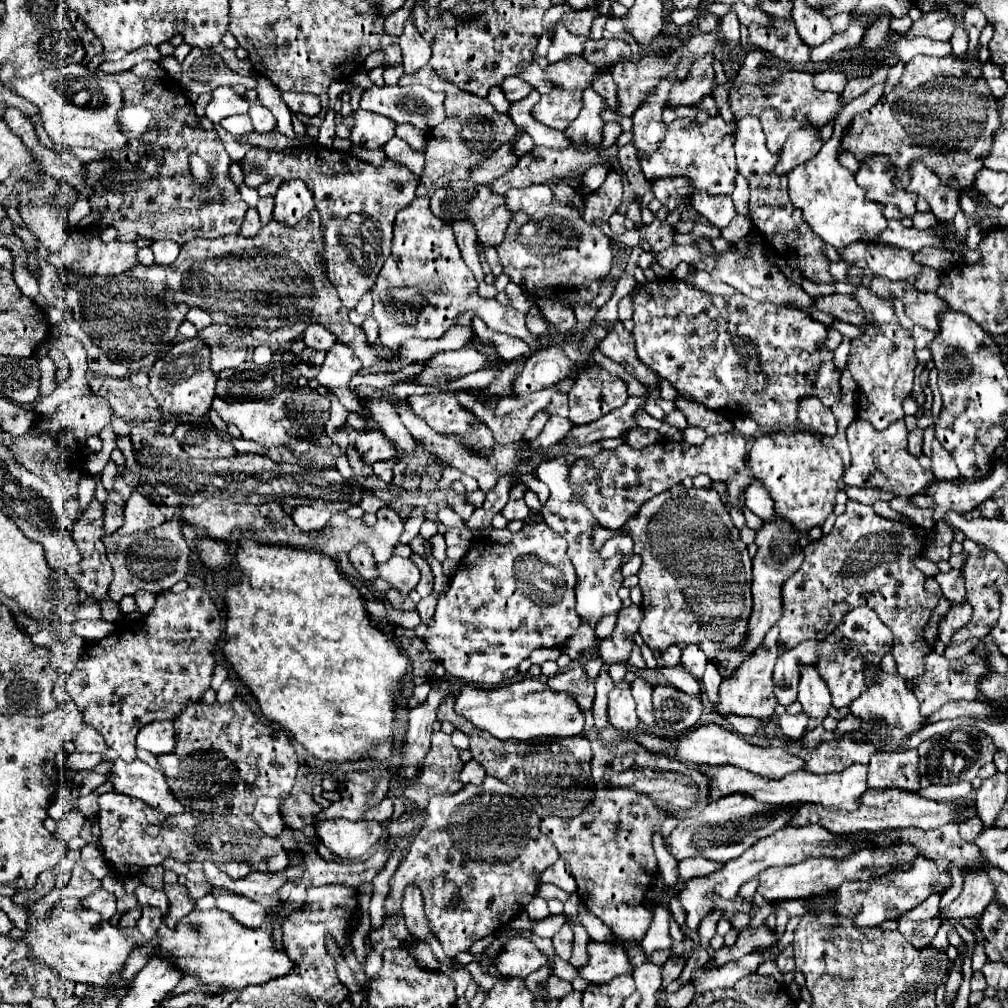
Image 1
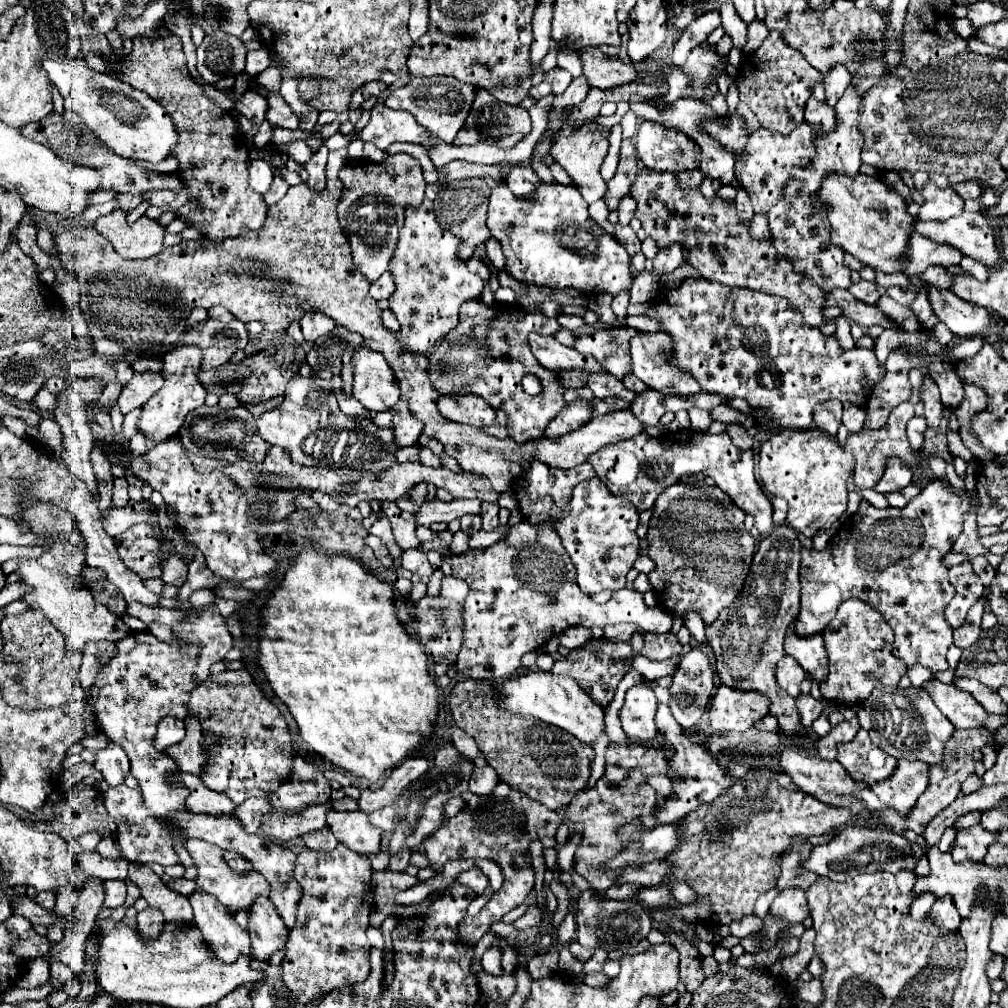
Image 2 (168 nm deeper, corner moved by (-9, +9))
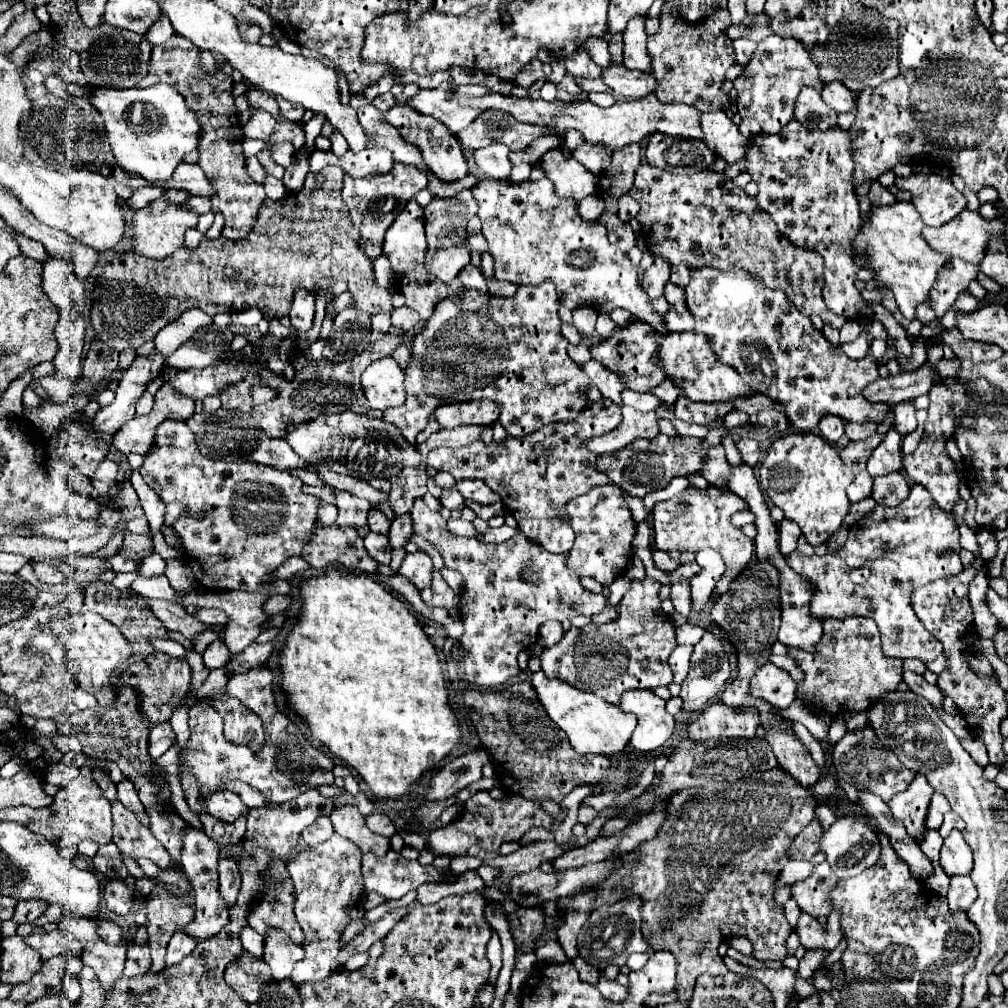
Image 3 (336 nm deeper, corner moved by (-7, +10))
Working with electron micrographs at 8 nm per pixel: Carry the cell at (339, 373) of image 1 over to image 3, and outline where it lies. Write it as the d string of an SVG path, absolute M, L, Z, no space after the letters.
M380 358L372 362L360 376L362 392L370 408L386 410L388 406L402 406L406 400L404 372L394 358Z

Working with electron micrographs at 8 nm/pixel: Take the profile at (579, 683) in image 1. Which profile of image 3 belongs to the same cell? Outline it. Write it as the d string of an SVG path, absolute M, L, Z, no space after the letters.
M646 576L632 580L630 590L624 594L618 614L620 618L604 626L588 624L584 628L572 628L550 650L544 650L542 670L546 676L560 676L578 690L590 690L610 704L620 704L620 696L634 688L658 688L672 680L668 656L676 646L674 628L668 616L660 610L658 590L660 582Z

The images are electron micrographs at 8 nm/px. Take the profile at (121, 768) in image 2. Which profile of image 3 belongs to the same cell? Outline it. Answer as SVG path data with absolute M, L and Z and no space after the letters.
M124 778L124 780L116 782L116 792L118 792L116 794L118 800L124 802L130 810L134 810L138 814L138 818L142 818L144 824L148 824L148 818L144 816L144 806L142 806L142 802L138 798L138 792L134 790L134 784L130 782L130 778Z

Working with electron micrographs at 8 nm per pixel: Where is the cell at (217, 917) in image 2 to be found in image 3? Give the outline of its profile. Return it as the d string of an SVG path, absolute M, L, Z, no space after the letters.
M242 950L242 954L230 962L224 972L224 978L226 984L248 1002L258 1002L262 984L272 982L270 968L266 966L266 962L250 954L248 950Z

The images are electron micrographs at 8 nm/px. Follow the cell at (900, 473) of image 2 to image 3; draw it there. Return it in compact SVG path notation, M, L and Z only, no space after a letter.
M890 428L886 438L880 442L880 446L874 450L874 454L868 460L868 472L870 476L884 476L892 472L902 470L902 436Z

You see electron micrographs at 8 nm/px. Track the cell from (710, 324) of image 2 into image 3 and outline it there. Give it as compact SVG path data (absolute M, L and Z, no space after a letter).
M702 268L702 270L694 270L694 274L690 276L690 284L686 286L686 306L688 306L690 314L692 314L694 320L696 320L696 328L704 330L704 334L710 338L710 346L712 346L716 358L718 358L722 364L732 366L732 368L740 374L740 378L742 378L754 392L768 394L772 400L780 402L780 404L784 406L784 412L786 412L786 416L788 416L788 420L790 420L790 424L792 424L794 428L798 428L798 430L802 430L802 432L814 430L816 424L818 424L818 420L820 420L820 416L822 416L824 412L836 414L836 416L844 418L846 422L868 422L870 418L874 418L874 422L884 422L884 420L888 418L888 410L890 410L888 404L872 404L872 402L868 402L868 400L864 398L864 394L862 394L862 390L864 390L868 384L872 384L872 382L878 380L878 362L876 362L872 356L864 356L862 360L852 360L852 358L848 358L848 356L840 350L840 346L830 344L830 342L824 338L824 334L812 326L812 322L810 322L808 316L804 316L804 314L800 314L800 312L796 310L796 306L786 298L786 294L782 294L782 290L770 290L770 288L762 286L760 282L756 282L754 278L750 278L750 274L746 274L744 270L714 270L714 268Z

